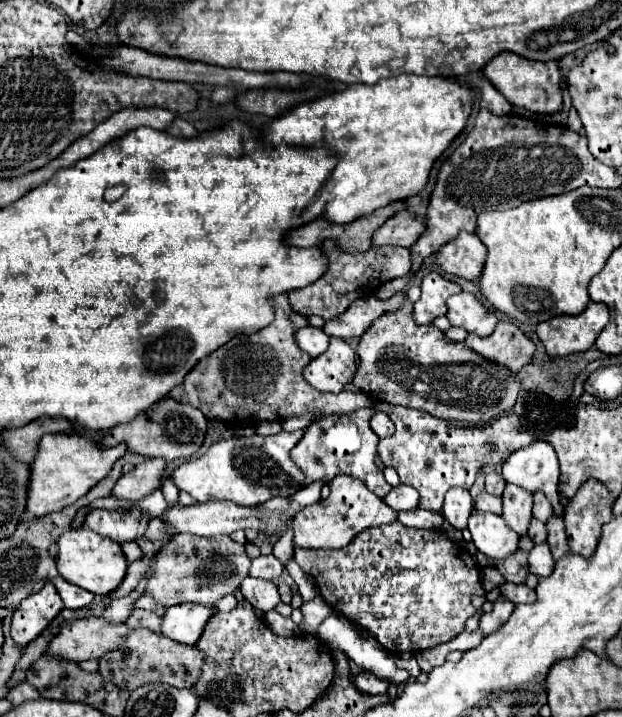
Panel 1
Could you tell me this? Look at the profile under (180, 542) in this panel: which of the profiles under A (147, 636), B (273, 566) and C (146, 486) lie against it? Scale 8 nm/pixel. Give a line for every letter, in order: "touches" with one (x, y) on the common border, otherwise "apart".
A: apart
B: touches (249, 567)
C: apart

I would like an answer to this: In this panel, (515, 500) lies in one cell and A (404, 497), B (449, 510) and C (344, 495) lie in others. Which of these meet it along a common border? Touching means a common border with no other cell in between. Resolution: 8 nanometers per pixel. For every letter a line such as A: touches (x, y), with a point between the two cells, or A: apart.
A: apart
B: apart
C: apart

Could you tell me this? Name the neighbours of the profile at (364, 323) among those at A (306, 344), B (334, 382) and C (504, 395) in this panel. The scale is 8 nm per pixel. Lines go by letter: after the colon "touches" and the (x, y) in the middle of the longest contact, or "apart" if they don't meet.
A: touches (325, 333)
B: touches (339, 337)
C: touches (381, 316)

